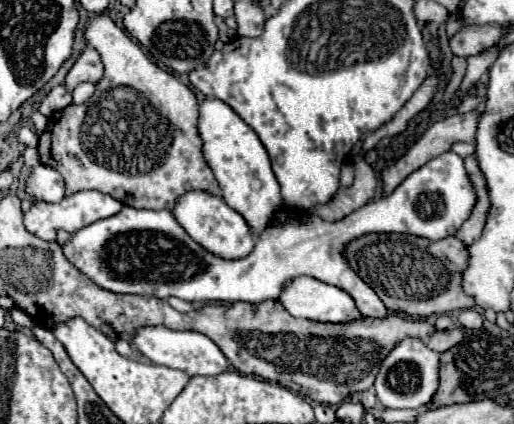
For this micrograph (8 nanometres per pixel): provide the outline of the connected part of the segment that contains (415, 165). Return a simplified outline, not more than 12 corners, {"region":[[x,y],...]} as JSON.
{"region":[[479,111],[441,117],[381,171],[385,195],[455,141],[473,141]]}

